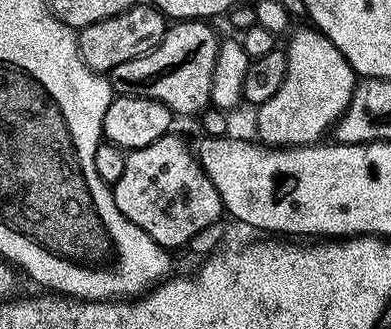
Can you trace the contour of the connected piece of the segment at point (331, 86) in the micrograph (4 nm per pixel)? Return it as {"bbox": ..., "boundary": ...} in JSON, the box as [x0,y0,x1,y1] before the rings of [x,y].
{"bbox":[254,28,357,148],"boundary":[[[314,28],[299,30],[285,44],[287,67],[284,82],[271,99],[261,103],[254,111],[255,130],[259,133],[258,141],[272,148],[289,146],[310,146],[318,143],[323,133],[330,131],[339,117],[347,111],[351,103],[351,95],[355,92],[357,75],[351,65],[341,56],[341,52],[325,35]]]}

